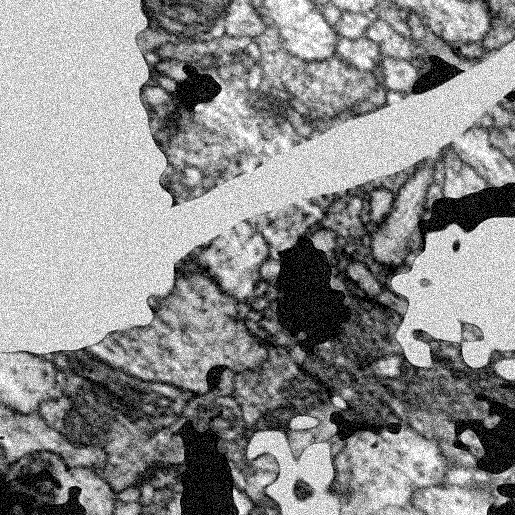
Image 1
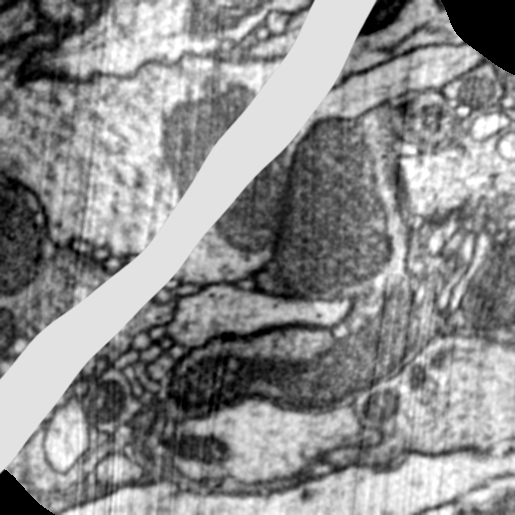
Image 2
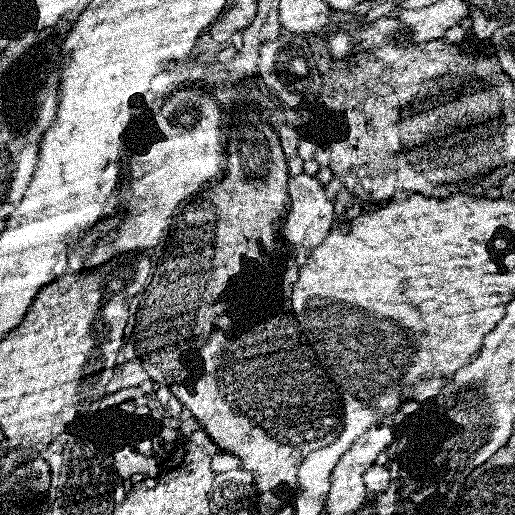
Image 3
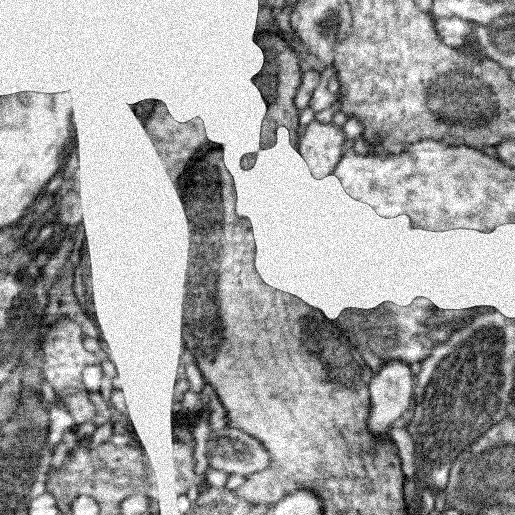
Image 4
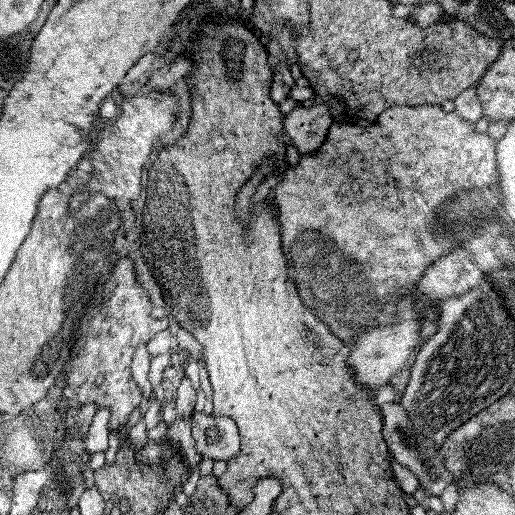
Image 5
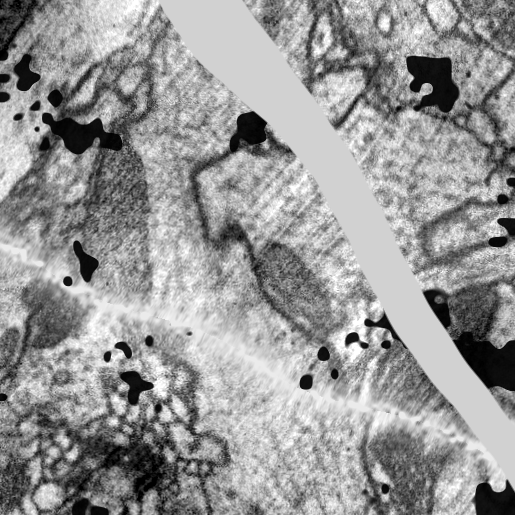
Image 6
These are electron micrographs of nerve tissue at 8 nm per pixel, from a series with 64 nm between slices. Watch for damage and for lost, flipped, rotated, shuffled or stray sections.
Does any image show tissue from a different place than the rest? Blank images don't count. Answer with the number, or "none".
1

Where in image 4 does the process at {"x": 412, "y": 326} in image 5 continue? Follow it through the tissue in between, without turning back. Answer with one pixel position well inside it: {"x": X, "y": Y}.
{"x": 391, "y": 394}

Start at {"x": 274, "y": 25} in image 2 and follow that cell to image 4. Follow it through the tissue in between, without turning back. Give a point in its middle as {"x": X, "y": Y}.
{"x": 405, "y": 448}

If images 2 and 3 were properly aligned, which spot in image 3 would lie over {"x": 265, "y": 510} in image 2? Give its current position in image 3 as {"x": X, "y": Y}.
{"x": 114, "y": 114}

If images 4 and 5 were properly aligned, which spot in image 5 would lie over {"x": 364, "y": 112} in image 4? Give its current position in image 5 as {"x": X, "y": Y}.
{"x": 339, "y": 99}

